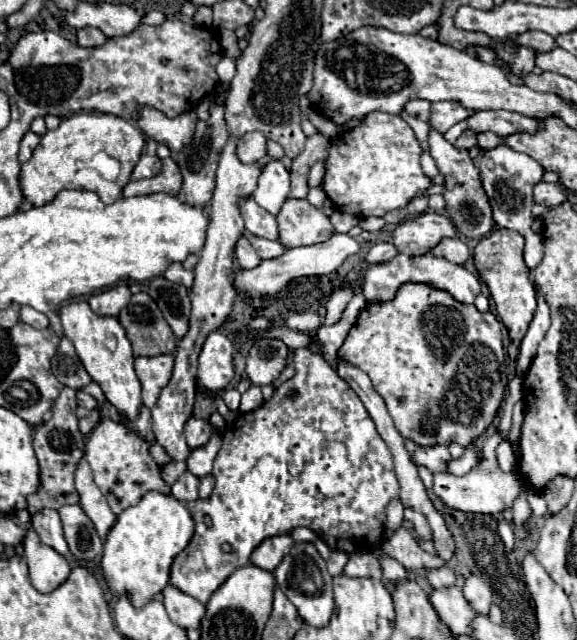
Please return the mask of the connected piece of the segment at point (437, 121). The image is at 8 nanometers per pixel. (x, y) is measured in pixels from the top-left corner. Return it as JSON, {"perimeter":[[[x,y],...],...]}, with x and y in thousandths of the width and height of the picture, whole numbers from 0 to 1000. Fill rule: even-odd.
{"perimeter":[[[757,158],[757,161],[747,161],[744,195],[750,202],[757,202],[761,208],[771,208],[778,198],[785,198],[789,192],[795,192],[816,180],[820,180],[820,173],[806,170],[792,158]]]}

